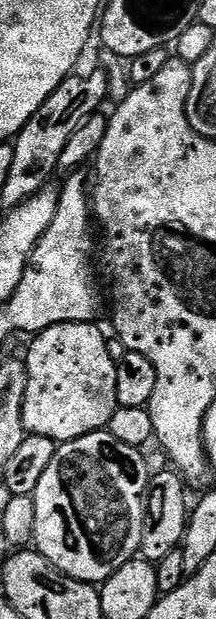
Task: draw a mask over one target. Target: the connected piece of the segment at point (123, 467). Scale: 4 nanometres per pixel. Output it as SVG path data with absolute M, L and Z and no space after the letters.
M109 429L94 430L71 442L63 442L48 464L48 472L40 476L33 492L36 504L36 532L33 545L62 574L77 582L101 584L109 580L124 564L139 557L146 519L146 496L152 469L137 446L120 444Z

